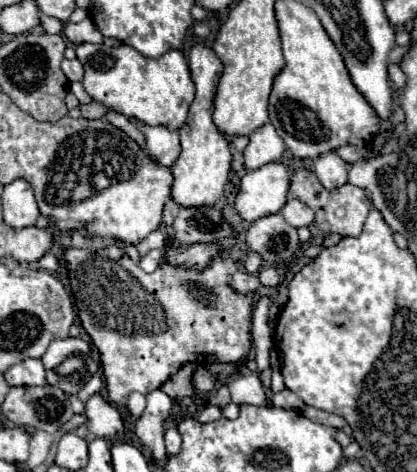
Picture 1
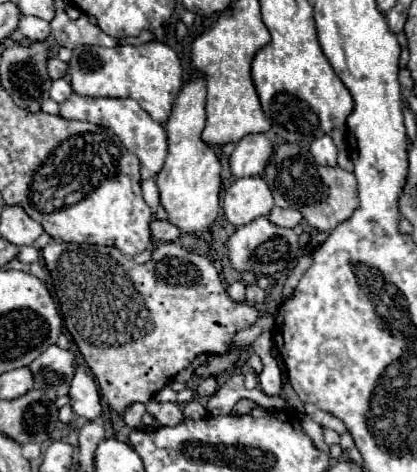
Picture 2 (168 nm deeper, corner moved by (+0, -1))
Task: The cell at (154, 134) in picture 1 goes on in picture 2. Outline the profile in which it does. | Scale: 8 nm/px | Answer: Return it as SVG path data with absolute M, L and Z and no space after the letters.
M73 94L69 100L61 104L61 118L67 120L85 120L93 124L101 124L111 128L121 142L127 146L131 154L135 154L141 162L141 180L147 180L155 176L167 158L167 132L165 126L151 120L151 116L131 98L85 98L79 94Z

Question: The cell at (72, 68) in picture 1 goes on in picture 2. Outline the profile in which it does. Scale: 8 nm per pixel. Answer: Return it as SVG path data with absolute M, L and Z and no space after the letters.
M59 56L49 58L49 76L51 76L53 80L63 78L63 76L67 74L67 70L69 70L69 64L67 64L67 62L63 62Z

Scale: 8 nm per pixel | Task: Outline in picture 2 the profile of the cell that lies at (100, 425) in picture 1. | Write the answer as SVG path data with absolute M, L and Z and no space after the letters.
M77 368L75 378L71 382L69 398L71 398L71 406L73 406L77 416L87 418L89 422L95 422L97 418L103 416L103 404L101 404L99 388L97 388L93 376L89 376L87 372L83 372L79 368Z

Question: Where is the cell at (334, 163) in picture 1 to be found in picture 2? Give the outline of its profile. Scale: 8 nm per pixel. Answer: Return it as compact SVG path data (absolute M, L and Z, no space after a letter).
M331 136L317 138L311 144L311 154L313 154L315 162L319 162L321 166L337 166L337 148L335 148Z

